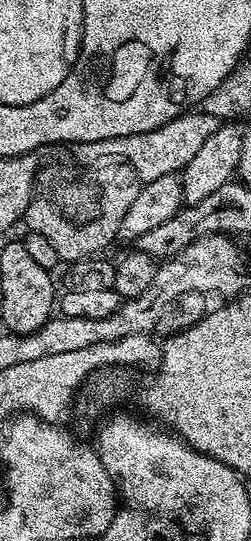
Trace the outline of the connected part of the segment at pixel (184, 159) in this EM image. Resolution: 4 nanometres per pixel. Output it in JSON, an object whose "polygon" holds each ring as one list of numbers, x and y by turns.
{"polygon":[[185,110,174,120,155,130,147,130,143,134,127,134,119,138,100,140,95,146,95,152,101,156,109,156,105,158,122,160,127,166,131,166,138,181,146,184,155,182,155,178,176,176,184,172,191,162,191,158,195,158,195,153,203,146,203,142,207,142,207,138,211,138,211,134,215,134,221,125,220,119,202,110]]}

